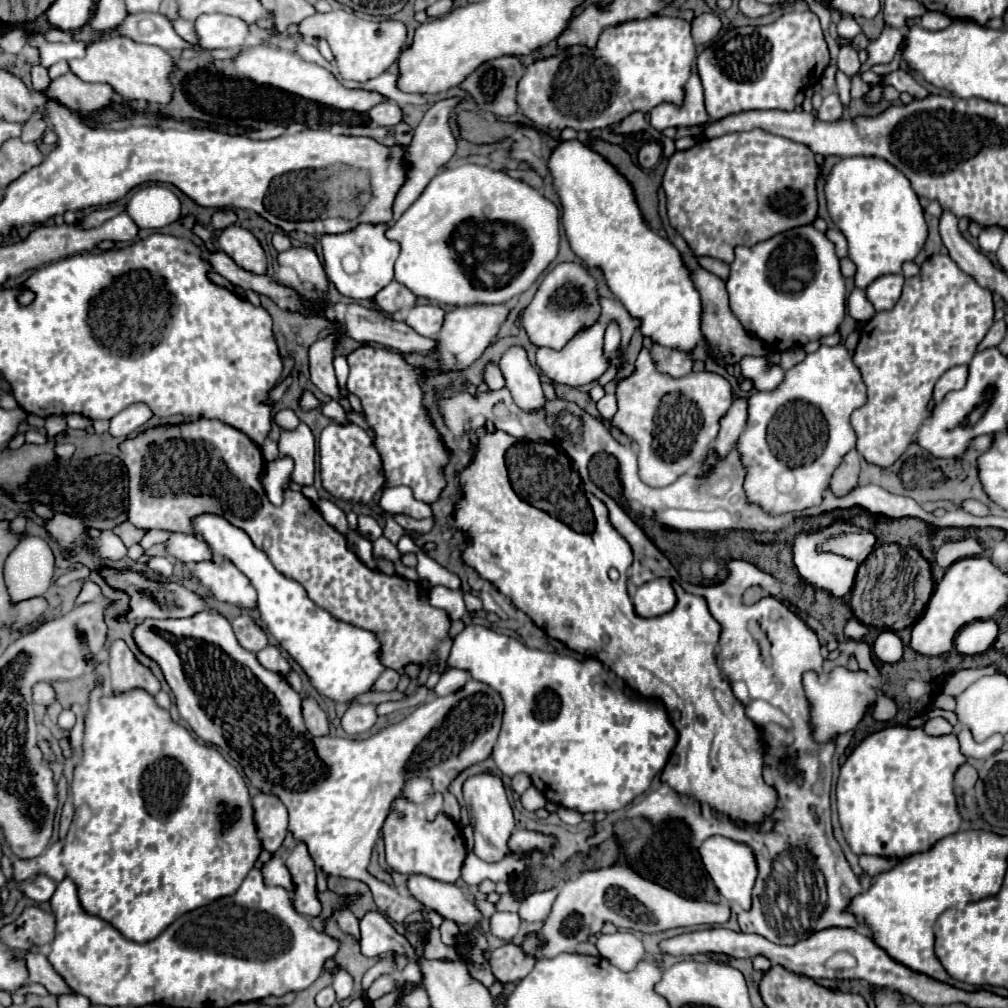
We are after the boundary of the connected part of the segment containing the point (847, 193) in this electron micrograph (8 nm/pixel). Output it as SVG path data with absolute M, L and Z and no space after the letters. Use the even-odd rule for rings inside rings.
M844 157L840 159L826 179L826 201L832 221L848 239L848 257L856 265L854 283L858 289L866 289L874 279L888 273L902 273L902 263L912 261L926 241L924 211L918 203L918 195L910 187L910 181L884 159L878 157Z

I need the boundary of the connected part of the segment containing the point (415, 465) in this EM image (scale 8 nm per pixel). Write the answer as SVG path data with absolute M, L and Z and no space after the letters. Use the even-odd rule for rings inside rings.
M362 345L346 359L350 365L346 387L360 399L364 421L374 431L372 443L382 459L382 489L408 485L414 493L414 499L428 505L438 501L440 493L446 487L444 469L450 463L452 455L446 449L442 435L434 427L428 409L422 405L424 393L420 387L420 377L432 373L424 367L410 365L402 353L376 345Z

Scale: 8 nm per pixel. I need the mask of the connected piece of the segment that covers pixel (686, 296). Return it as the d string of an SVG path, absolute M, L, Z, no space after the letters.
M578 139L562 141L552 153L548 169L554 177L554 187L564 207L562 221L572 251L588 267L600 267L604 271L606 283L614 293L614 297L618 297L626 307L626 311L640 321L642 335L674 351L684 351L684 353L692 351L702 341L702 331L700 331L702 299L692 281L692 271L684 263L680 251L668 239L660 237L644 223L642 213L634 201L630 183L602 155L598 155Z

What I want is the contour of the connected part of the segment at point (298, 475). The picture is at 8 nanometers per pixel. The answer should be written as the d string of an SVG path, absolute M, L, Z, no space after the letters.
M300 423L296 431L282 431L278 447L280 447L280 457L288 455L294 459L292 481L298 487L312 487L314 485L316 441L310 429L304 423Z

